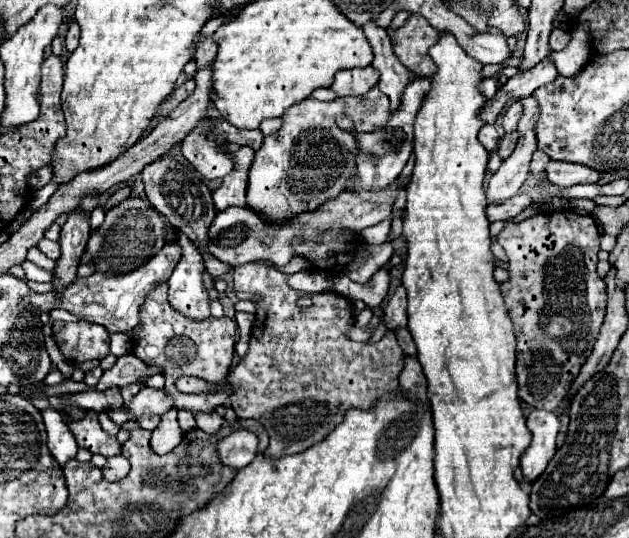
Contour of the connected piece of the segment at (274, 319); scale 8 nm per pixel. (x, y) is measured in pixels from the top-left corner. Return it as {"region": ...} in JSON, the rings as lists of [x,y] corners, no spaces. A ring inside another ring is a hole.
{"region":[[[246,263],[234,267],[234,289],[258,293],[262,295],[262,299],[256,301],[256,323],[252,329],[252,339],[248,343],[248,353],[228,375],[228,383],[234,389],[234,393],[230,395],[230,405],[236,417],[252,417],[264,425],[270,435],[270,447],[266,449],[266,455],[274,459],[306,451],[308,447],[326,439],[326,435],[330,435],[334,427],[344,419],[348,409],[368,411],[380,397],[394,395],[398,391],[398,375],[404,365],[404,353],[394,333],[386,333],[386,339],[374,345],[350,341],[344,335],[344,331],[354,325],[354,315],[350,301],[346,301],[342,295],[308,295],[290,289],[286,281],[288,275],[276,271],[272,265]],[[306,295],[314,305],[302,309],[296,305],[296,299]]]}

